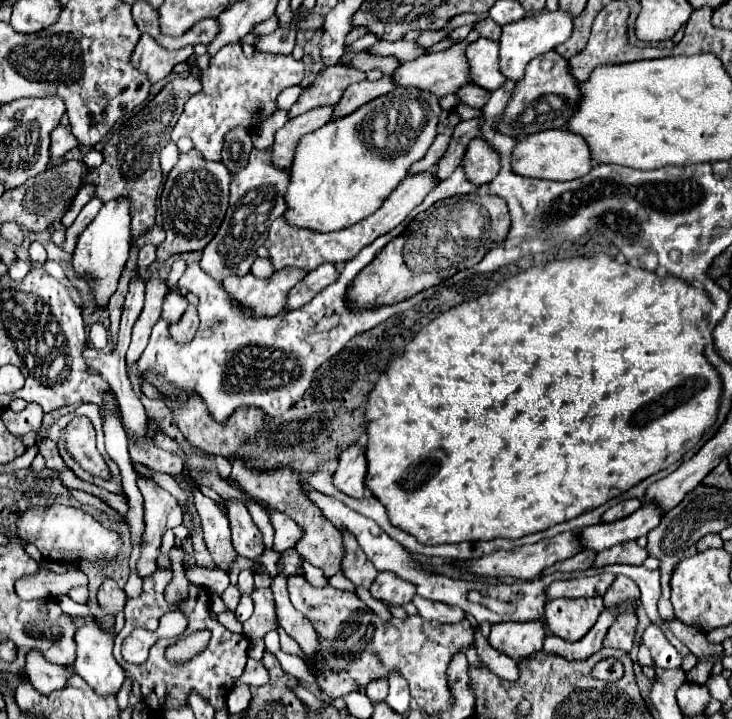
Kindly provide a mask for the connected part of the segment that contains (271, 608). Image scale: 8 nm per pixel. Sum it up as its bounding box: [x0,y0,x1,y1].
[244,588,277,638]

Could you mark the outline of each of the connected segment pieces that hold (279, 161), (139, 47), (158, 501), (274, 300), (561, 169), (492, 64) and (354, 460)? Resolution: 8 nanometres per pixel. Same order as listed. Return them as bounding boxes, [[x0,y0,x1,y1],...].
[[272,106,334,168],[132,34,194,82],[136,476,184,576],[222,268,308,316],[512,130,592,180],[466,38,508,90],[334,444,366,498]]

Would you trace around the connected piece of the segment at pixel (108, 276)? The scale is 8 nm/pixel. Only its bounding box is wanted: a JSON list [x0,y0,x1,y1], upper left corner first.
[72,200,130,306]

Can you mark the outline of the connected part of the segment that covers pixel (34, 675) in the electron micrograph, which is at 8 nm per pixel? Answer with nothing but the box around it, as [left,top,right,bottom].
[26,650,76,694]

